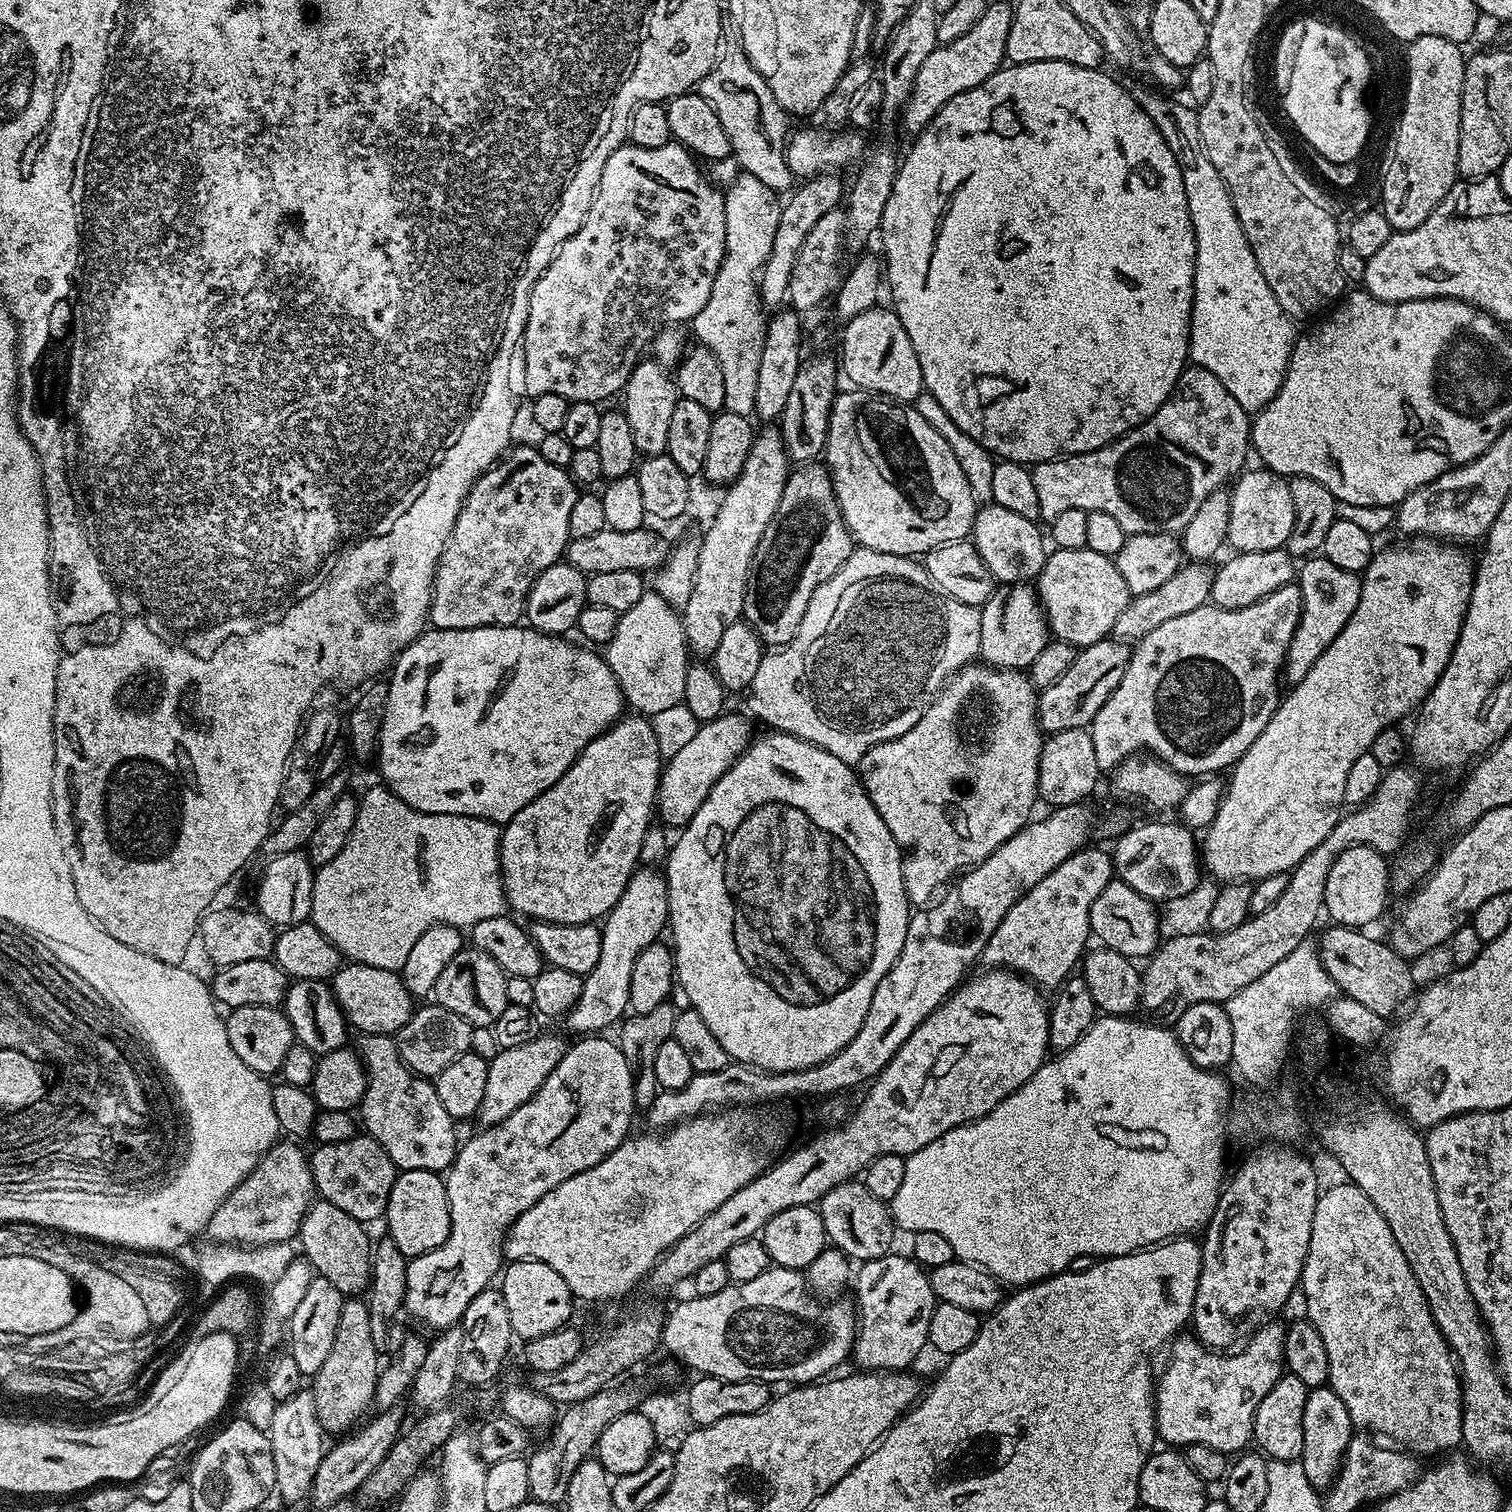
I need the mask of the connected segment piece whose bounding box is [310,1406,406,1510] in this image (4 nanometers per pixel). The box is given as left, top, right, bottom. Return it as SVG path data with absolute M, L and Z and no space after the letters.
M403 1407L385 1408L370 1424L364 1425L354 1436L345 1435L336 1445L325 1451L322 1462L318 1466L318 1474L314 1474L314 1482L310 1493L311 1503L317 1504L317 1509L322 1510L339 1500L349 1499L353 1494L359 1493L362 1482L374 1474L378 1462L390 1454L390 1446L400 1436L405 1427Z

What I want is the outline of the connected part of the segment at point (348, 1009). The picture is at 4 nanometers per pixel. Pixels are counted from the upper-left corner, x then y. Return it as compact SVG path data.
M348 962L332 975L330 987L338 1006L344 1012L345 1020L355 1031L357 1028L357 1033L365 1036L392 1036L402 1030L406 1022L410 1022L414 1011L414 997L404 984L400 972Z

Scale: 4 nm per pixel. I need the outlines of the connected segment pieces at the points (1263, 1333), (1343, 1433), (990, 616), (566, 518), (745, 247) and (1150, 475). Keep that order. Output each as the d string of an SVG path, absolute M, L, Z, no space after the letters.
M1276 1323L1261 1324L1255 1329L1250 1339L1243 1345L1244 1352L1233 1351L1231 1354L1225 1354L1223 1351L1207 1348L1192 1334L1180 1334L1171 1341L1172 1357L1169 1358L1164 1373L1161 1376L1159 1373L1154 1384L1156 1431L1159 1439L1163 1443L1164 1440L1168 1443L1165 1445L1205 1444L1214 1446L1214 1450L1225 1454L1240 1454L1253 1443L1252 1427L1258 1402L1262 1402L1262 1398L1270 1394L1270 1390L1280 1381L1285 1371L1284 1333L1286 1328L1283 1323L1281 1325Z
M1331 1386L1311 1389L1302 1414L1302 1454L1299 1461L1302 1470L1306 1470L1306 1478L1310 1478L1318 1490L1332 1487L1353 1435L1354 1425L1346 1410L1346 1402L1338 1398L1336 1391Z
M1028 582L997 587L996 591L990 594L988 601L979 605L979 610L982 618L979 659L997 668L1031 669L1034 658L1038 658L1038 654L1042 654L1042 650L1048 645L1050 639L1048 620L1044 617L1044 608L1040 604L1035 587Z
M518 444L509 447L503 458L473 482L464 499L434 574L432 601L428 607L428 620L433 628L470 630L520 624L538 574L557 564L565 555L570 539L570 510L578 495L578 485L567 468L546 462L539 447Z
M741 171L732 183L723 189L723 194L726 206L726 250L722 266L718 266L718 278L714 278L714 287L710 290L710 299L690 321L690 332L692 328L693 334L700 339L697 341L710 349L714 358L718 358L718 366L722 366L722 378L726 378L724 411L751 417L755 413L758 368L766 325L766 312L760 303L758 277L764 269L764 263L770 258L770 249L774 247L774 233L778 231L782 200L777 192L770 190L770 186L758 182L754 174L745 171Z
M1188 366L1178 378L1168 401L1134 430L1098 450L1059 456L1057 460L1031 465L1040 520L1051 521L1053 516L1062 514L1062 510L1086 510L1088 513L1112 515L1129 536L1155 532L1180 534L1186 522L1194 518L1202 501L1210 498L1210 494L1224 483L1227 485L1245 467L1244 459L1248 452L1250 456L1249 412L1238 406L1234 394L1230 394L1230 390L1226 390L1226 386L1222 386L1222 382L1218 382L1210 370Z

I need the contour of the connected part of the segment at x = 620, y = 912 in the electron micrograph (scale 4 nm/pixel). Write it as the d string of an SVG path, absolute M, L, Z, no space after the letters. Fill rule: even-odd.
M637 867L632 873L626 882L626 890L622 890L622 898L618 898L612 911L602 921L602 954L598 954L598 966L584 977L582 994L566 1017L569 1030L580 1032L576 1034L603 1033L603 1028L610 1027L612 1023L615 1025L629 1011L630 974L634 974L634 962L638 962L638 954L642 954L646 946L657 943L668 928L668 882L665 873L644 867Z

